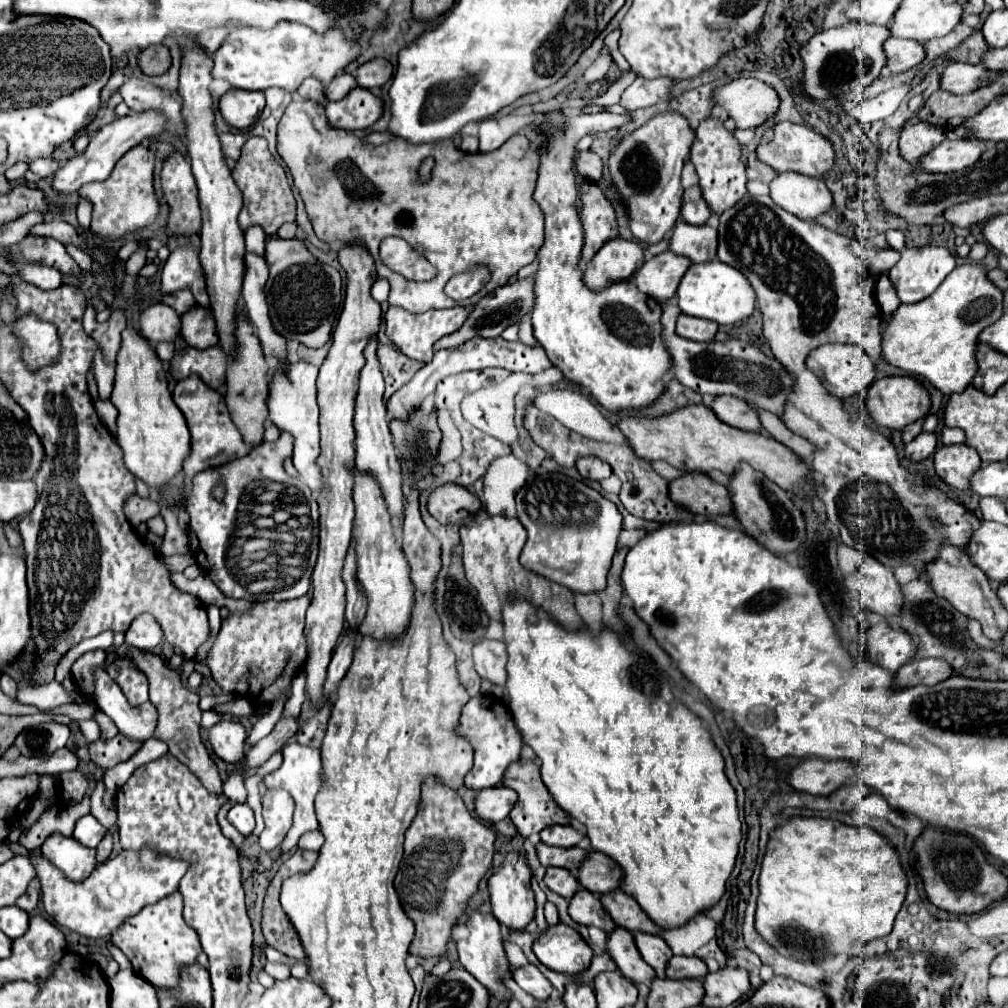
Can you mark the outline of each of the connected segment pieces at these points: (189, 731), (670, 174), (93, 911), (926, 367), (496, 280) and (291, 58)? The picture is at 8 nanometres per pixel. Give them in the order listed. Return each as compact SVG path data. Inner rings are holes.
M133 649L131 657L135 659L137 667L149 679L149 701L157 707L157 713L159 713L155 737L165 741L169 745L169 753L175 755L183 765L187 765L189 771L193 771L211 793L221 793L223 781L219 779L217 767L211 761L211 757L201 741L201 735L199 735L199 721L201 721L201 709L197 707L199 695L191 693L187 687L183 687L181 673L177 669L171 669L167 663L163 663L161 657L157 657L153 653L141 653L137 649Z
M663 111L635 129L629 137L621 139L609 157L611 183L621 197L627 217L631 221L631 233L645 243L661 241L675 225L679 217L679 205L683 189L679 185L685 157L695 141L695 131L687 119L677 111Z
M149 845L141 851L125 849L107 859L105 863L97 865L83 883L67 881L67 877L41 855L33 865L41 881L41 897L49 917L53 917L61 927L91 939L109 937L115 929L119 929L119 925L123 925L123 921L127 921L127 917L139 913L145 905L157 903L159 899L175 893L181 877L189 869L189 861L157 853Z
M959 265L939 289L913 305L899 305L881 331L881 359L901 367L911 377L919 377L943 395L961 393L977 371L977 335L995 323L1003 313L1003 293L997 289L981 265Z
M291 101L279 121L277 133L277 151L281 159L287 163L295 187L301 193L301 199L307 207L309 221L313 223L315 235L329 243L331 247L341 247L345 243L363 245L371 251L371 257L377 267L377 275L387 279L391 285L389 305L403 307L411 313L423 313L429 309L443 309L443 307L471 307L487 293L495 291L497 287L505 285L517 271L529 265L539 245L543 245L543 213L539 205L533 201L535 177L537 177L537 153L529 147L529 139L523 133L513 135L509 141L501 145L501 149L491 153L463 153L455 147L451 139L439 143L419 143L411 145L403 139L391 139L385 145L373 147L363 145L353 133L343 129L333 129L327 123L323 105L315 101ZM425 157L435 159L433 177L429 183L417 183L417 167ZM385 237L401 237L405 239L415 251L419 251L435 269L437 277L431 281L407 281L405 277L387 269L379 259L379 243ZM477 265L489 269L489 281L483 285L479 293L465 301L453 301L443 293L445 283L459 273L465 273Z
M279 23L269 31L245 27L231 31L223 45L211 55L211 75L245 91L263 91L267 87L295 91L305 77L315 77L327 85L339 69L347 67L359 55L359 51L361 45L357 41L347 41L339 29L329 29L319 35L309 27L295 23Z

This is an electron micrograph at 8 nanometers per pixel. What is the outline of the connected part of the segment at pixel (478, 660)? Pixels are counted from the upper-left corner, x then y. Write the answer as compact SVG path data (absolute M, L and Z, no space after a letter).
M479 639L473 645L473 661L475 661L475 671L483 677L489 679L497 685L503 685L505 681L505 663L507 663L507 653L505 653L505 643L503 641L493 641L493 639Z

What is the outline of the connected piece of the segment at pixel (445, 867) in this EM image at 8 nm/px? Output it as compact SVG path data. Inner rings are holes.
M437 777L423 781L419 813L405 833L405 855L395 877L395 885L407 885L407 915L415 921L415 955L429 959L445 953L453 923L491 867L493 843L495 831L471 817L457 791L443 787Z

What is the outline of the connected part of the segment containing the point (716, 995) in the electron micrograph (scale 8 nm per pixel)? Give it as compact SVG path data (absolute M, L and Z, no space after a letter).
M723 967L715 973L709 973L703 979L705 997L703 1005L707 1007L727 1007L741 999L749 991L749 973L739 967Z

